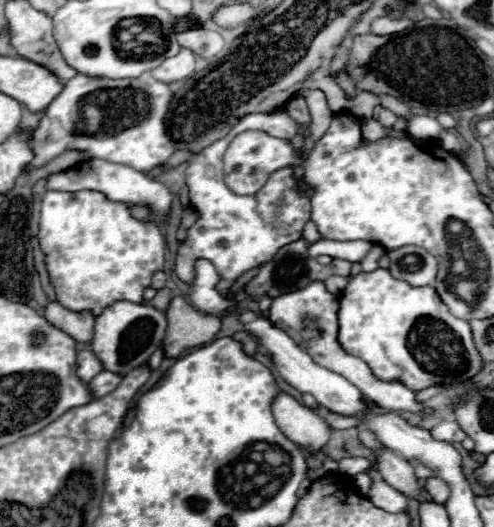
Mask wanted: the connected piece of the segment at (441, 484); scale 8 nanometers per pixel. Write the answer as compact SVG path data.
M430 478L426 482L426 490L436 504L446 504L446 500L450 498L450 486L442 478Z

